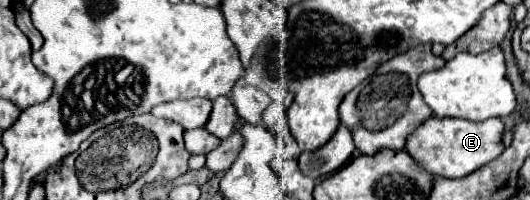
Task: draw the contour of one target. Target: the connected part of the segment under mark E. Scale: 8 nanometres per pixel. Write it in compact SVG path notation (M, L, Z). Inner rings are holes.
M431 115L413 135L409 135L409 143L405 143L405 151L415 159L417 165L425 167L431 175L441 177L463 177L471 171L479 169L481 165L493 161L497 155L503 153L501 145L503 123L501 119L487 119L487 121L467 121L467 119L439 119Z

